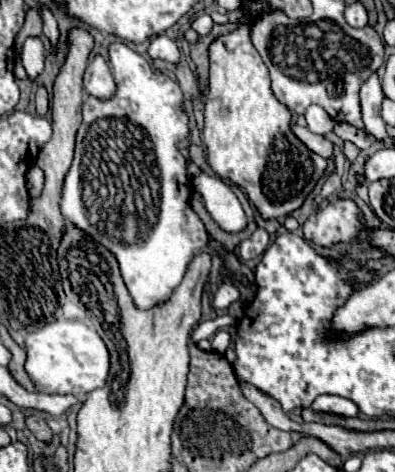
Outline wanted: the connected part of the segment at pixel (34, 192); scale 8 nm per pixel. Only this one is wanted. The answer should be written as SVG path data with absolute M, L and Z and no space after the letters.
M33 165L27 173L27 189L29 189L29 195L31 197L39 197L41 193L41 185L43 185L43 173L37 165Z

